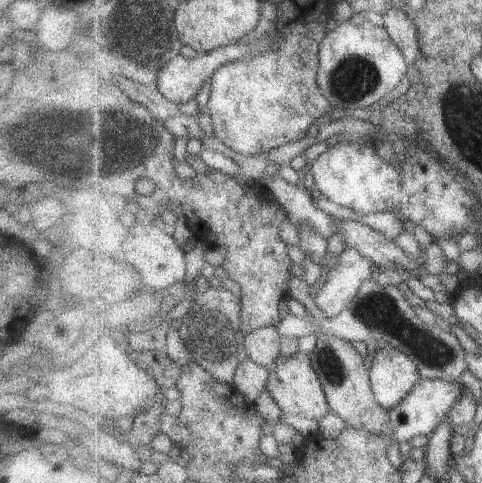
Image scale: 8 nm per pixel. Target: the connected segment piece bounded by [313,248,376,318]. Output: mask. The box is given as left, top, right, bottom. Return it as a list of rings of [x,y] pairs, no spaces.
[[[345,248],[338,256],[337,268],[328,277],[318,292],[313,295],[316,307],[325,317],[339,314],[357,296],[361,284],[376,279],[375,262],[361,256],[355,248]]]

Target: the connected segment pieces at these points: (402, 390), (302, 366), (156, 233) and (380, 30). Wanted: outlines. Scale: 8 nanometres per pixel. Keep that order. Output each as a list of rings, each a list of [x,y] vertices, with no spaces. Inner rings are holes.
[[[391,345],[376,351],[369,372],[377,402],[386,409],[396,407],[422,379],[415,361]]]
[[[297,352],[295,356],[287,360],[278,360],[272,365],[269,378],[267,378],[266,389],[269,390],[279,408],[285,414],[304,416],[313,420],[321,420],[331,413],[327,395],[320,376],[317,376],[313,368],[311,356],[308,353]]]
[[[137,224],[129,238],[125,240],[123,246],[125,252],[125,260],[137,268],[139,276],[144,280],[145,288],[149,289],[167,289],[175,284],[184,283],[186,281],[187,263],[186,251],[182,246],[177,244],[177,240],[173,238],[169,228],[159,230],[153,224]]]
[[[353,20],[339,22],[320,44],[318,83],[333,109],[348,109],[351,114],[367,110],[385,94],[395,90],[408,75],[409,64],[401,49],[383,26],[371,22],[355,24]]]

